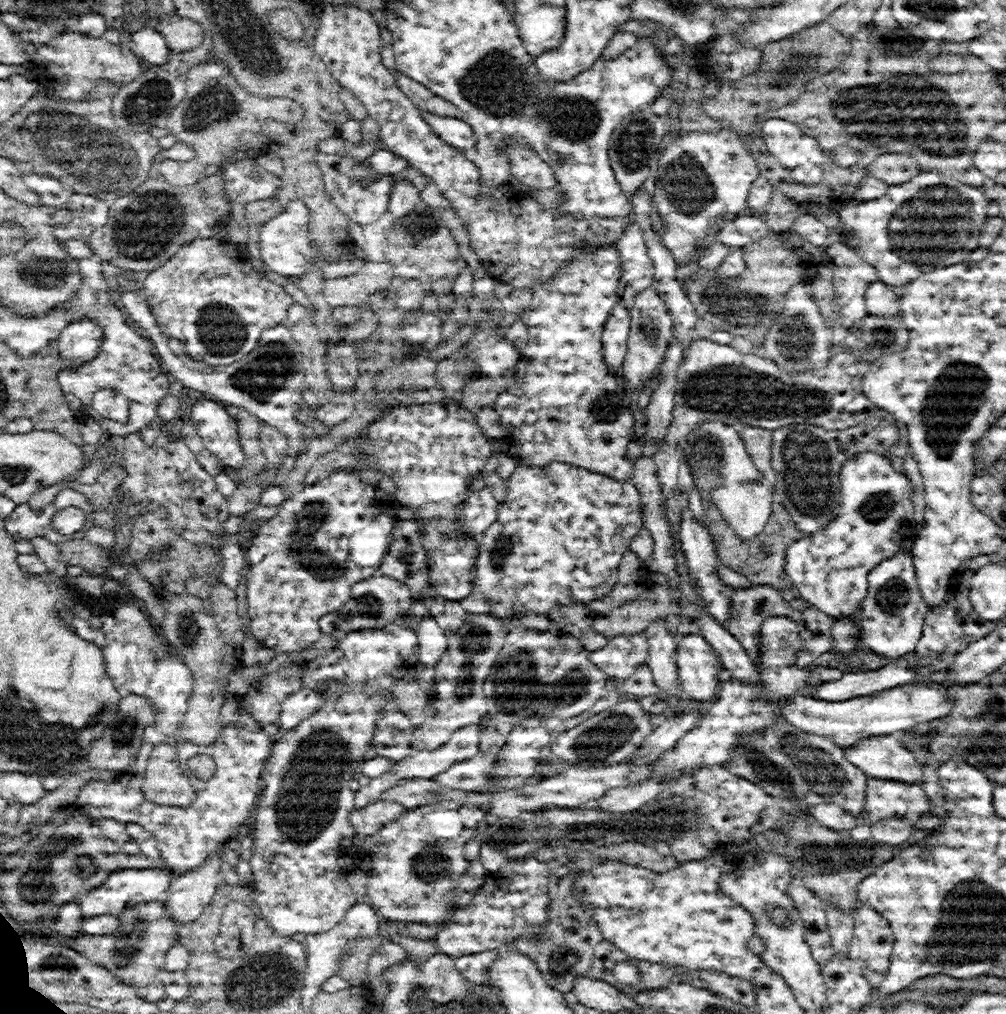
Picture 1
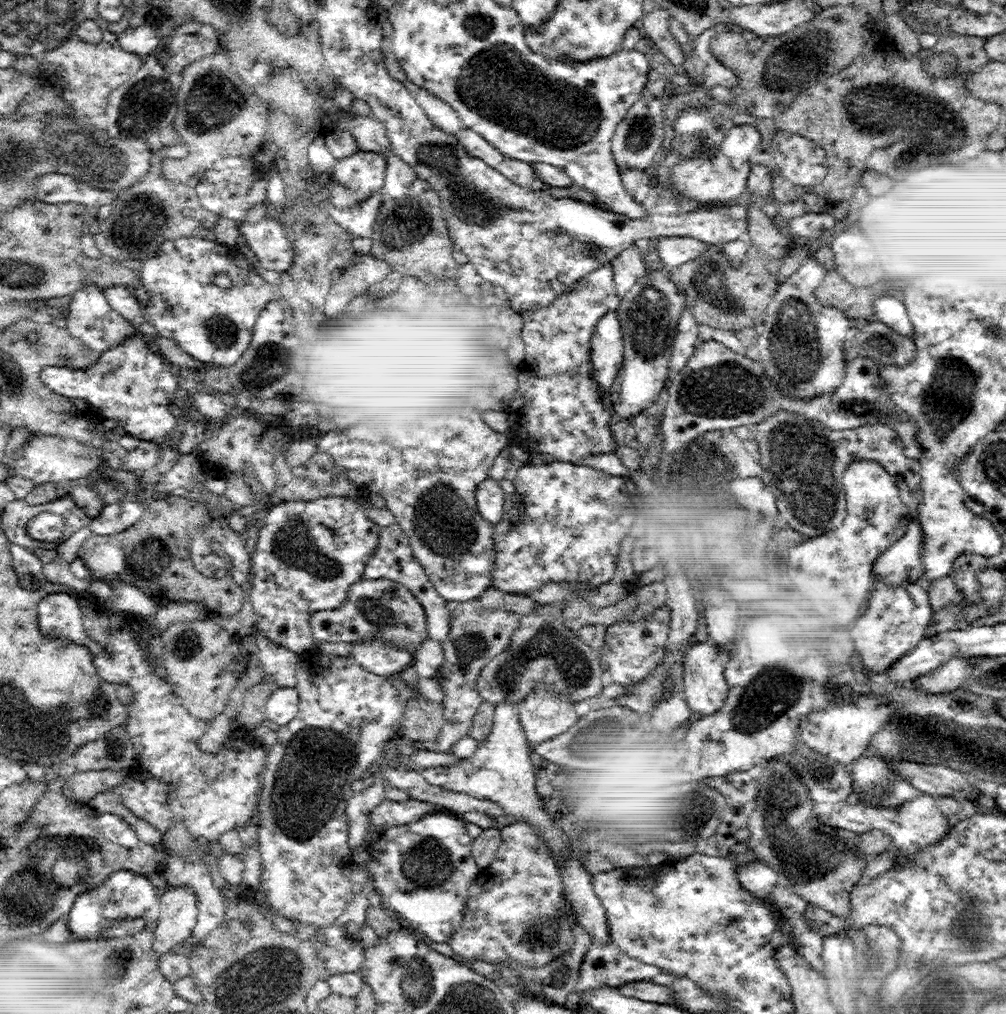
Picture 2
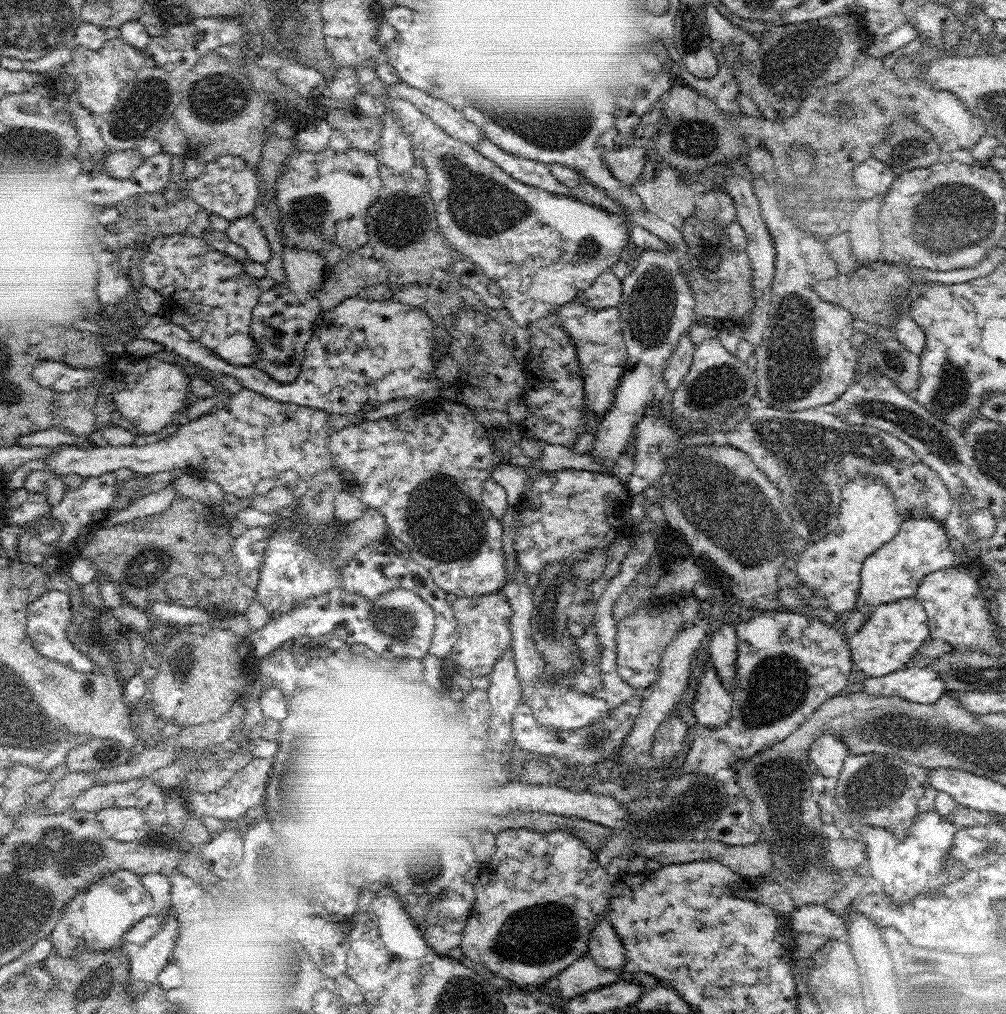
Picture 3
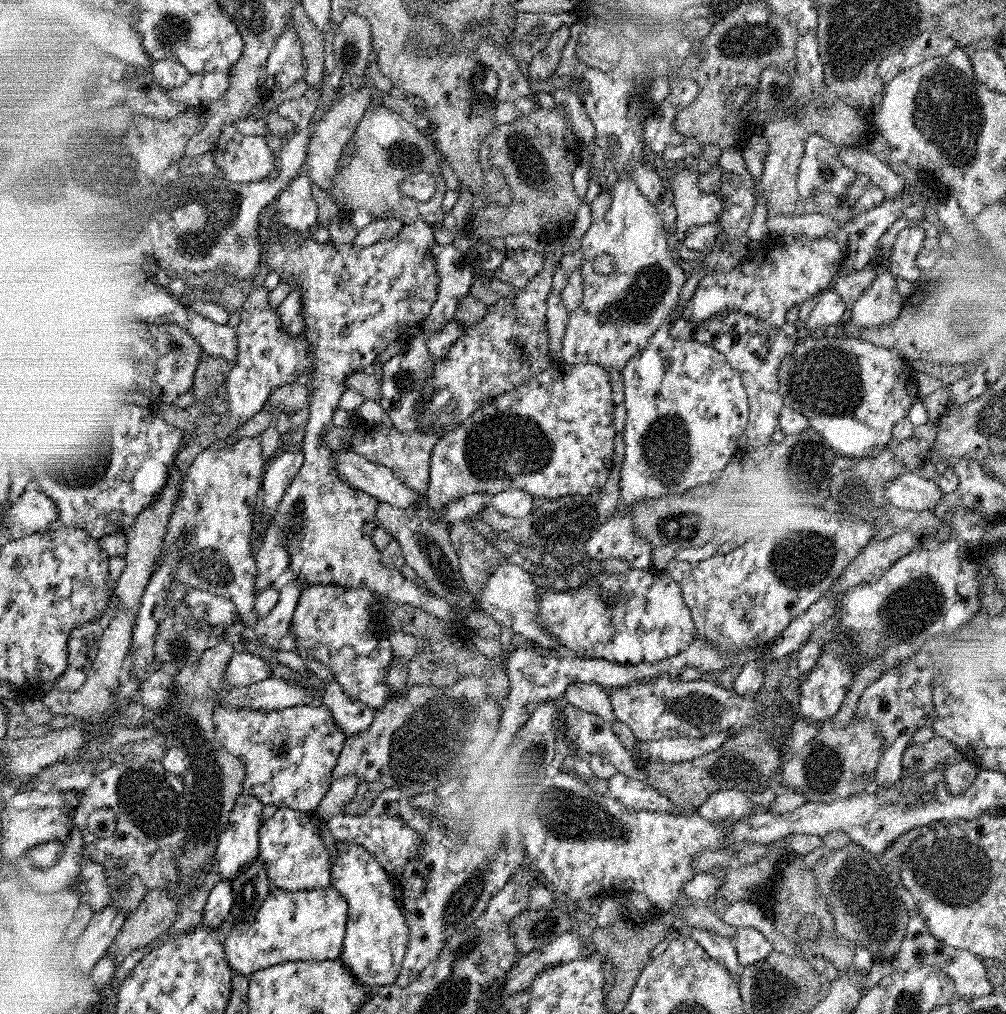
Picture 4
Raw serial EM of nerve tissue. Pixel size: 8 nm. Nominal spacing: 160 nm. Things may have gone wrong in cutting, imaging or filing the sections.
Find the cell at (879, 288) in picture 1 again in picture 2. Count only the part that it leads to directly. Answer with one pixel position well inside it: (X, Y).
(887, 309)

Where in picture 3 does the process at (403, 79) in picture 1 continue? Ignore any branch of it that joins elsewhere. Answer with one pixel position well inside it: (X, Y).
(454, 123)

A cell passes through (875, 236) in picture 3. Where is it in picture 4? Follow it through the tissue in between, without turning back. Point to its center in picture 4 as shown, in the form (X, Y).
(720, 949)

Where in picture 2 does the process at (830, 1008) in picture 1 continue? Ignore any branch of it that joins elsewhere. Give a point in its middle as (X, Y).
(886, 944)

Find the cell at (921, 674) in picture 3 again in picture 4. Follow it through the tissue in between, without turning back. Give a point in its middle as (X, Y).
(237, 848)

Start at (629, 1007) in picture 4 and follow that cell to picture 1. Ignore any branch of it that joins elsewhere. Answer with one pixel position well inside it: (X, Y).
(932, 221)

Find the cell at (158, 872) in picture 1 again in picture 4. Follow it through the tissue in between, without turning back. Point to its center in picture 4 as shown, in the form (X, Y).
(177, 17)

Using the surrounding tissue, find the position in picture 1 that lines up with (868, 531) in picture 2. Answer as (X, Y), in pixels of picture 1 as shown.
(868, 531)

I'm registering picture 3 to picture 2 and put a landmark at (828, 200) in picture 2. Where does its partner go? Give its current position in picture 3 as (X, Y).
(828, 200)

